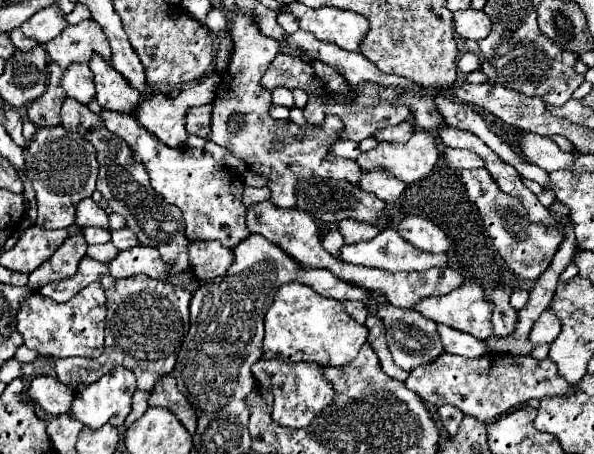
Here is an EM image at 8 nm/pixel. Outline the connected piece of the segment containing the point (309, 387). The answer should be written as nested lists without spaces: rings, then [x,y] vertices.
[[[280,356],[272,360],[258,360],[252,366],[252,374],[258,384],[264,384],[266,388],[272,388],[274,394],[274,410],[272,420],[288,426],[288,428],[306,428],[328,404],[332,404],[336,390],[332,390],[332,384],[328,384],[328,378],[322,372],[322,366],[318,364],[288,364],[286,360],[280,360]]]

